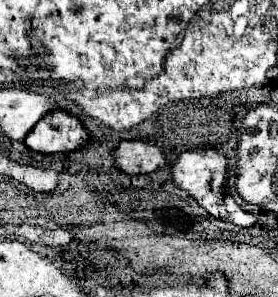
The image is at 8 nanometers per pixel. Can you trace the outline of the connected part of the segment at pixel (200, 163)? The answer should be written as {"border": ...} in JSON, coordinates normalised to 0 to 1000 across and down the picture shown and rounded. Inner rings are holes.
{"border":[[[705,502],[705,508],[655,508],[633,542],[612,556],[612,582],[619,582],[619,616],[662,643],[676,643],[676,657],[691,670],[705,670],[705,684],[719,697],[741,704],[748,724],[799,737],[799,744],[827,744],[856,764],[906,764],[928,737],[906,717],[871,710],[863,690],[849,690],[842,670],[820,670],[820,636],[813,636],[813,562],[820,542],[813,529],[777,508],[777,502]]]}

